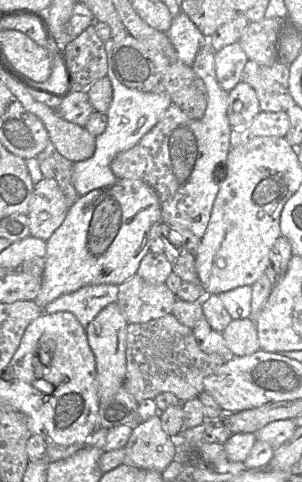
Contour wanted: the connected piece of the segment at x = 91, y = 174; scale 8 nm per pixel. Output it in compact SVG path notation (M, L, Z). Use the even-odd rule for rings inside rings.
M110 65L107 68L107 76L112 85L113 98L106 112L107 127L101 135L95 137L96 149L93 156L84 161L71 162L51 147L36 156L38 161L53 157L61 167L72 170L71 183L79 196L85 195L94 189L114 185L118 178L110 167L113 159L119 153L134 147L154 127L172 103L166 93L142 92L126 87L114 76Z

